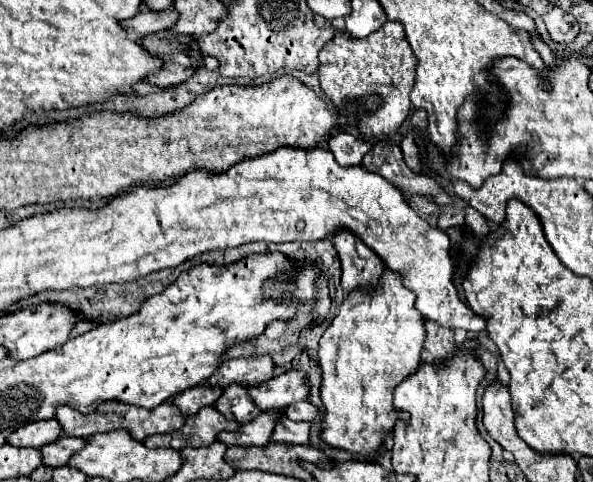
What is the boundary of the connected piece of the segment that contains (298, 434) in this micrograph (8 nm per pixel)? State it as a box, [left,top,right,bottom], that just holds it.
[271,417,309,445]

